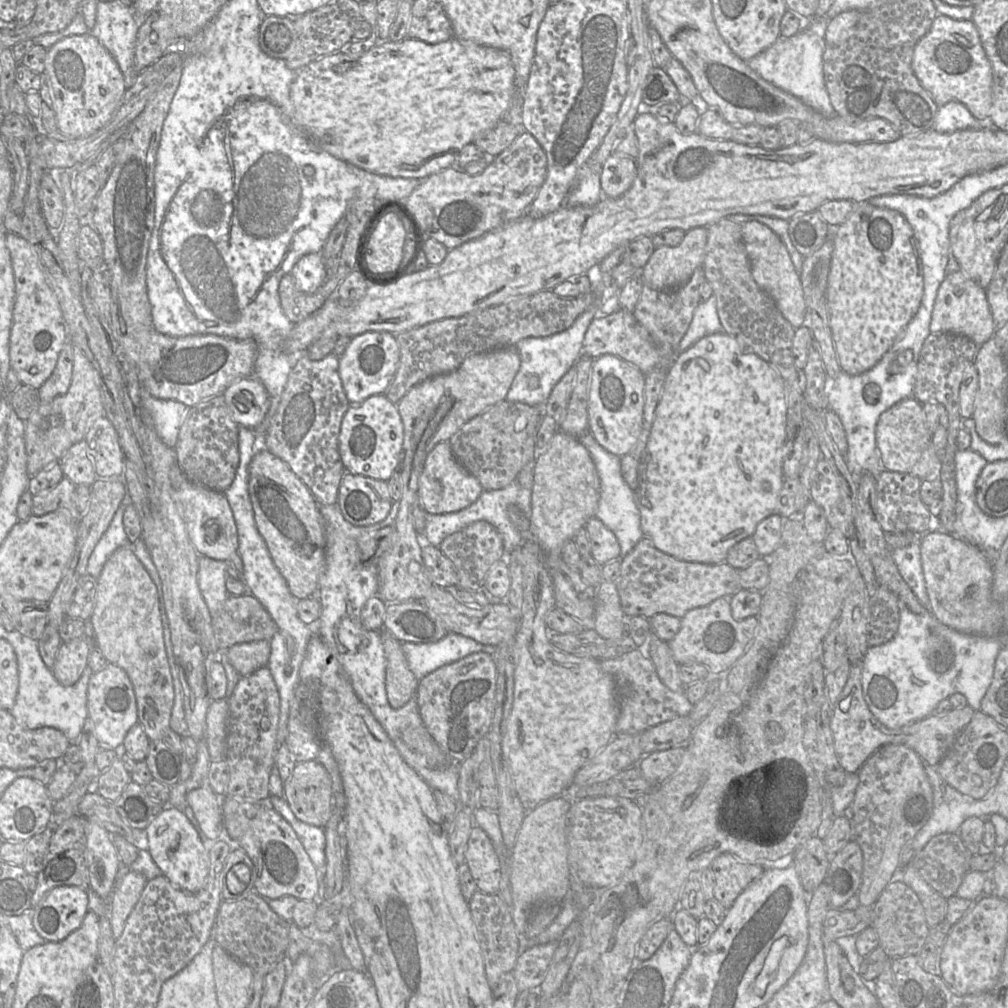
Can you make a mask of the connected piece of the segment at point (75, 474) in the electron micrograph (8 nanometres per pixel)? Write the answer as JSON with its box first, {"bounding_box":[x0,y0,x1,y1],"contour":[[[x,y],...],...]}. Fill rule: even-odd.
{"bounding_box":[59,439,96,486],"contour":[[[85,439],[73,444],[59,461],[64,477],[75,485],[91,486],[96,480],[94,462]]]}

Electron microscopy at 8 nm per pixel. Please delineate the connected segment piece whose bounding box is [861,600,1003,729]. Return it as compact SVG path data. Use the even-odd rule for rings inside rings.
M902 600L900 602L903 607L898 607L899 626L896 634L886 643L869 647L861 662L863 696L871 713L884 726L896 729L933 714L943 699L948 699L955 693L963 694L967 699L967 706L974 711L981 711L981 700L992 682L995 661L1002 648L1003 635L986 637L962 633L938 621L932 612L918 615L913 613ZM930 634L940 635L950 644L954 652L953 665L945 673L933 671L927 661L926 644Z

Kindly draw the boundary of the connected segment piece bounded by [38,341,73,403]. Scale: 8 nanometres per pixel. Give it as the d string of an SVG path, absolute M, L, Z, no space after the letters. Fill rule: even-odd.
M67 341L63 346L51 376L38 389L41 403L48 403L57 396L64 395L71 384L73 372L73 349Z

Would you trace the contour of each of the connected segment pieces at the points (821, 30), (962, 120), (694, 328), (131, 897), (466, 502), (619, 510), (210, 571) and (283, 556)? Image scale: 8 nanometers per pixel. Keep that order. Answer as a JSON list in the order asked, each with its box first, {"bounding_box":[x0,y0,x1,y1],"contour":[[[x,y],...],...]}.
[{"bounding_box":[747,17,837,118],"contour":[[[813,17],[808,28],[791,37],[780,36],[772,46],[751,58],[747,64],[765,81],[797,97],[824,117],[831,118],[837,114],[830,102],[823,73],[827,24],[827,17]]]},{"bounding_box":[932,101,991,133],"contour":[[[950,101],[938,108],[932,129],[938,133],[953,133],[965,129],[991,128],[989,122],[977,120],[960,102]]]},{"bounding_box":[674,295,724,356],"contour":[[[713,295],[697,306],[689,328],[681,339],[674,356],[683,353],[702,338],[723,333],[724,328],[717,312],[717,301]]]},{"bounding_box":[110,871,148,939],"contour":[[[129,871],[116,882],[110,897],[110,924],[114,939],[118,939],[124,930],[126,921],[138,902],[148,880],[136,871]]]},{"bounding_box":[418,441,483,513],"contour":[[[448,441],[438,443],[428,454],[418,487],[418,495],[427,513],[458,512],[473,504],[483,491],[477,478],[457,460]]]},{"bounding_box":[578,431,644,557],"contour":[[[590,431],[584,433],[578,439],[589,451],[600,478],[601,496],[595,516],[615,534],[621,548],[620,557],[623,557],[632,551],[644,537],[644,533],[641,529],[640,511],[635,504],[634,492],[628,486],[621,473],[621,457],[606,451],[596,441]]]},{"bounding_box":[197,556,230,617],"contour":[[[206,556],[199,557],[197,582],[212,617],[216,616],[223,602],[230,595],[226,589],[226,567],[226,561]]]},{"bounding_box":[248,449,326,600],"contour":[[[267,449],[253,456],[248,472],[255,524],[274,565],[296,600],[317,597],[326,548],[325,523],[317,502],[289,465]]]}]

